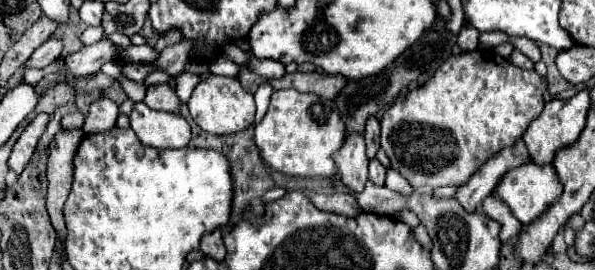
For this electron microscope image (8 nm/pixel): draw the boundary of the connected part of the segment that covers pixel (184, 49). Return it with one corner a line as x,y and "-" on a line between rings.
181,40
180,43
166,47
159,55
159,60
155,66
159,70
165,70
171,76
177,76
183,72
183,66
188,61
188,53
194,42
190,40

